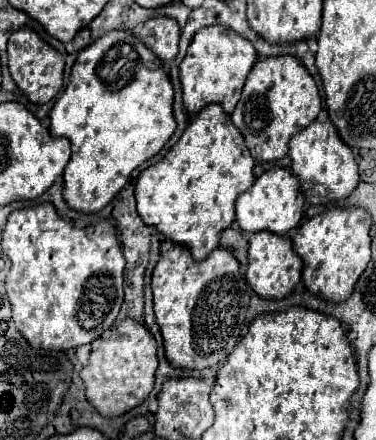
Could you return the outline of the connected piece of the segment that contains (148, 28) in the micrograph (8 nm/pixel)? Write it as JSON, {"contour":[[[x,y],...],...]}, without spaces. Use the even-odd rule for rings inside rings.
{"contour":[[[152,18],[140,28],[138,38],[142,38],[142,44],[148,46],[158,60],[168,62],[178,54],[180,28],[172,18]]]}

